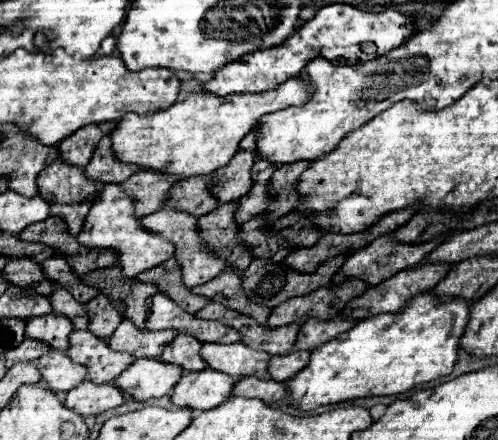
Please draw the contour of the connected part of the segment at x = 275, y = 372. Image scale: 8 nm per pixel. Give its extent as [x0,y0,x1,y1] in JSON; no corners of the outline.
[268,350,310,380]

